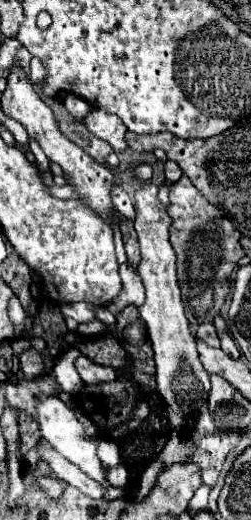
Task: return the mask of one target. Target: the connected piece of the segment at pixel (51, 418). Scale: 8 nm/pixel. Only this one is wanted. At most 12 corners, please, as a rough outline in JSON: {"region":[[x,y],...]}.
{"region":[[35,393],[41,435],[83,473],[107,483],[97,445],[55,395]]}

